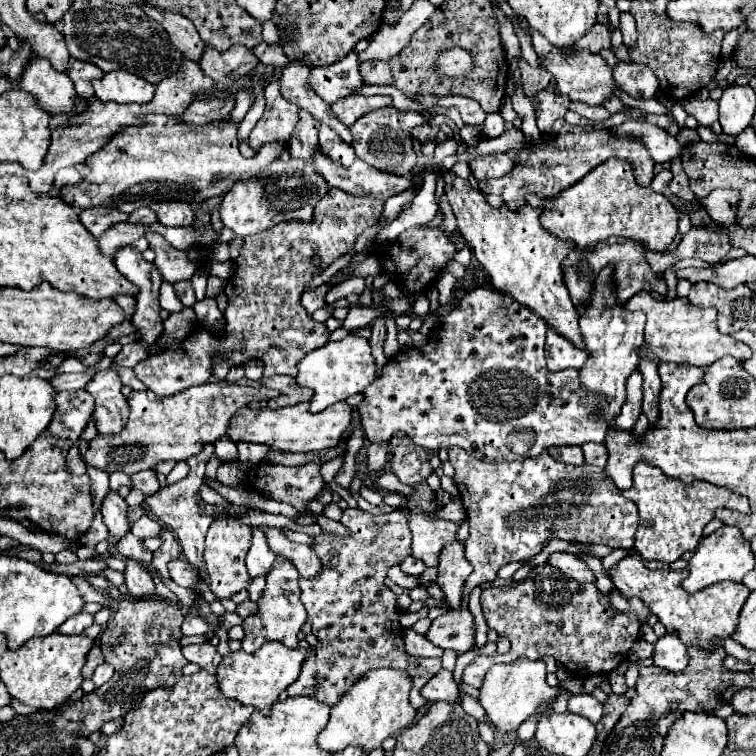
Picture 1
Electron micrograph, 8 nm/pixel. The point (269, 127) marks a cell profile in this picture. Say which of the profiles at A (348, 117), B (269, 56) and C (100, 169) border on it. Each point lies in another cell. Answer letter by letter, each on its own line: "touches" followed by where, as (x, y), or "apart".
A: apart
B: apart
C: touches (272, 141)

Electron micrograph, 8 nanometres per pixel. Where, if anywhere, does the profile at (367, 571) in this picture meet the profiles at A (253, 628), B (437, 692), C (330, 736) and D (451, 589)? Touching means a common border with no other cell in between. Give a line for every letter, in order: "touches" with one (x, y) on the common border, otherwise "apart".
A: touches (301, 600)
B: touches (426, 683)
C: touches (384, 667)
D: apart

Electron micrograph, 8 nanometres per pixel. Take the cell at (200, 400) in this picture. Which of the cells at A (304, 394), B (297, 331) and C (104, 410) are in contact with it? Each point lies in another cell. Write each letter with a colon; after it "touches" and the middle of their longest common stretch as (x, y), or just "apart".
A: touches (272, 388)
B: touches (175, 393)
C: touches (124, 423)

